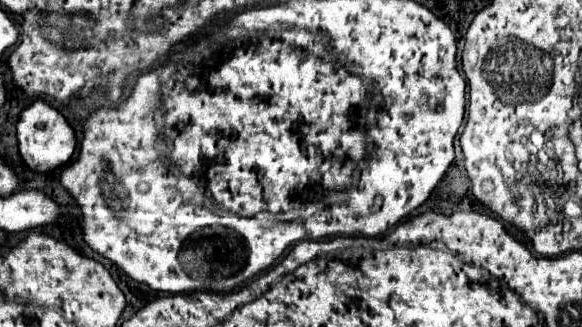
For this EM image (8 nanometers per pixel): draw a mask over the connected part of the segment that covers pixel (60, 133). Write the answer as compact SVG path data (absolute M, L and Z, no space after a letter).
M36 100L20 114L18 146L20 146L22 160L26 162L26 166L32 172L48 174L48 172L54 172L56 168L64 166L72 158L72 154L76 150L76 136L74 136L74 130L70 128L70 124L66 122L66 118L58 110L54 110L44 100Z

